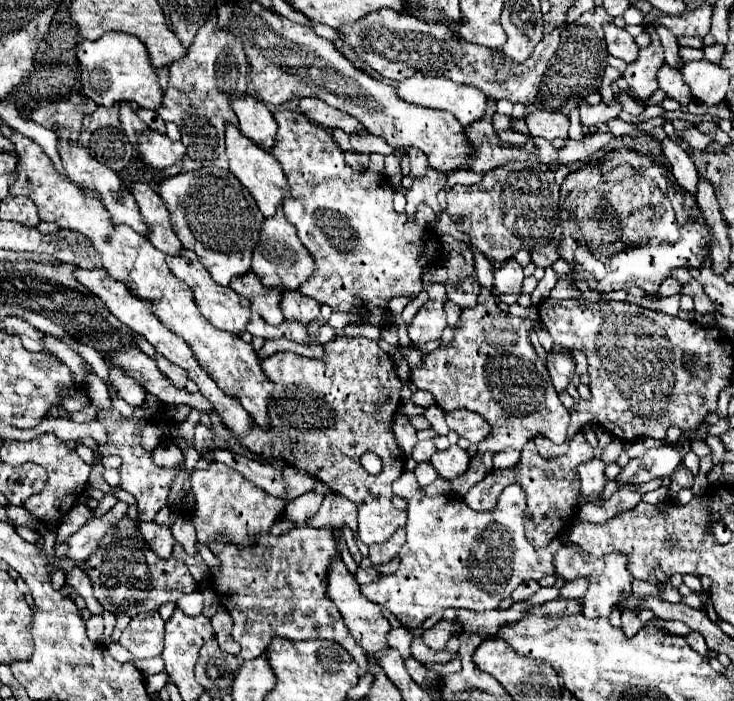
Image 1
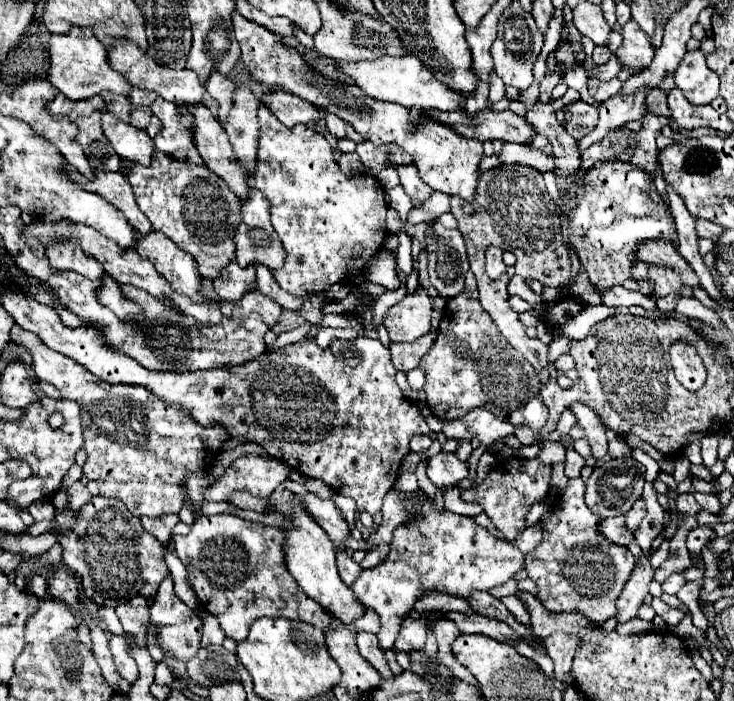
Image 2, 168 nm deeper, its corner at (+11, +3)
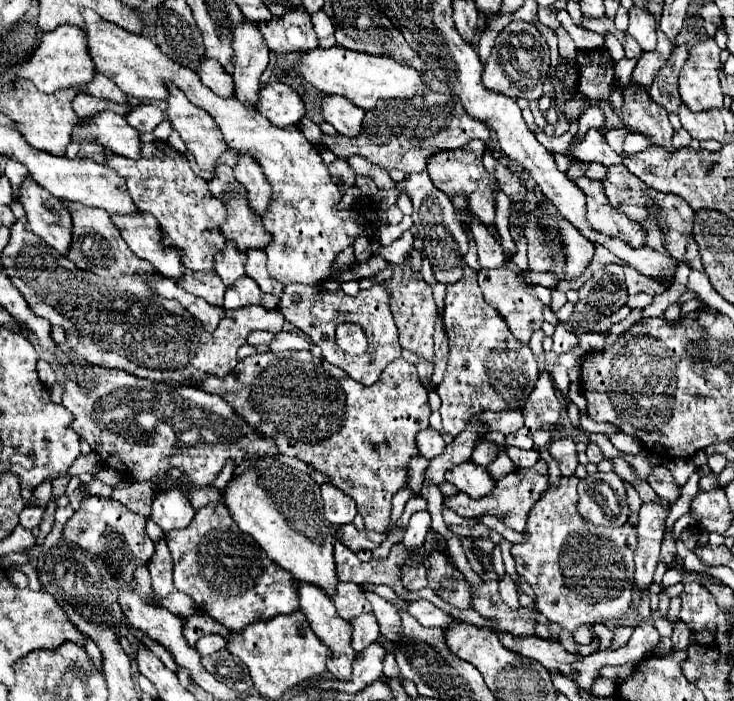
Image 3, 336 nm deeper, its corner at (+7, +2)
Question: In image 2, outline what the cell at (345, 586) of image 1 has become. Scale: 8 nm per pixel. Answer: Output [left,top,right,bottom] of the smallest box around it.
[286,508,366,626]

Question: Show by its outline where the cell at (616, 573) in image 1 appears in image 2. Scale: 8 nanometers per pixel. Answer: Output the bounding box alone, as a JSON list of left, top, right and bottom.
[526,478,636,624]

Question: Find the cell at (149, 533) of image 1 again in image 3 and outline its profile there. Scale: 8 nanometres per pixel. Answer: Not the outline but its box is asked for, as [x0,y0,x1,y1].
[150,487,194,533]

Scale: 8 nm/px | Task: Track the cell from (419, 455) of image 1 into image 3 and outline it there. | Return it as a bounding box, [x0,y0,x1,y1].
[416,427,446,459]

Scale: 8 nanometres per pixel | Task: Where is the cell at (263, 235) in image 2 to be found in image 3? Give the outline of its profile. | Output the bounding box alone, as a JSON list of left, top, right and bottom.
[208,165,268,251]

